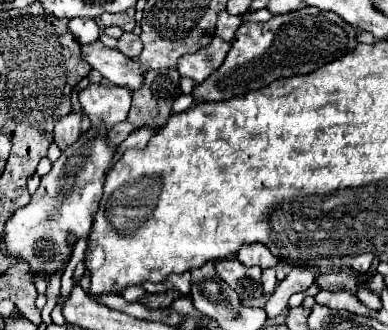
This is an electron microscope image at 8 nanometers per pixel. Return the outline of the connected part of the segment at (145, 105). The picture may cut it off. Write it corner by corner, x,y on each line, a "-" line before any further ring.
176,68
148,70
144,74
144,86
132,92
128,120
134,120
138,126
164,126
164,120
170,116
170,106
180,94
180,74

